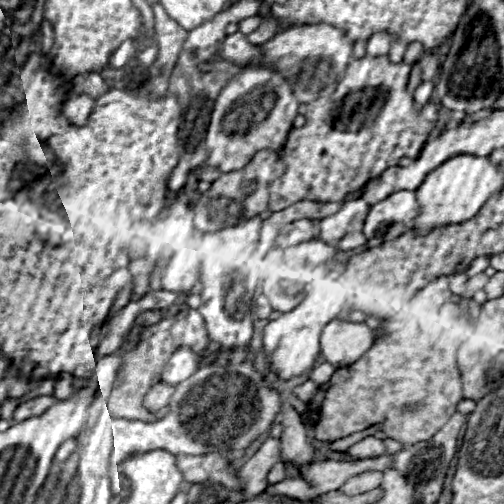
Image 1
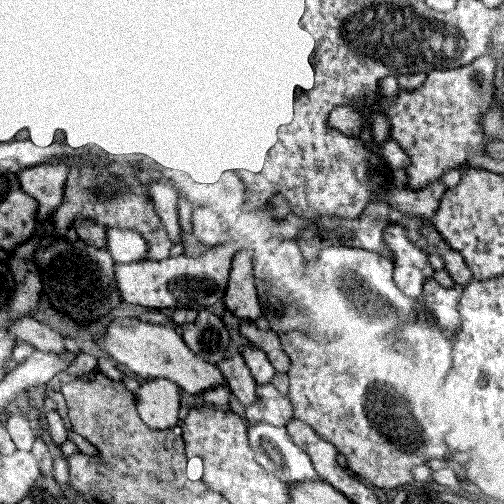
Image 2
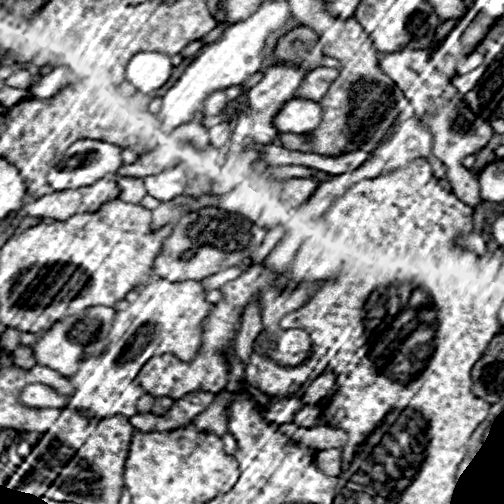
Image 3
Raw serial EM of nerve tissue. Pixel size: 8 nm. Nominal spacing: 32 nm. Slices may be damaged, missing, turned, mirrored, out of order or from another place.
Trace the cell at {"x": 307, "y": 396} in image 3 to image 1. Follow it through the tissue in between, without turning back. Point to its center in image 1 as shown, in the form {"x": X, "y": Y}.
{"x": 78, "y": 106}

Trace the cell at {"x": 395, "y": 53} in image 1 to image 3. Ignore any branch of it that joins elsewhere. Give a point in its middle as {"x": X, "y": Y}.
{"x": 9, "y": 342}

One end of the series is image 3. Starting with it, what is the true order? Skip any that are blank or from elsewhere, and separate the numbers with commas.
3, 2, 1

